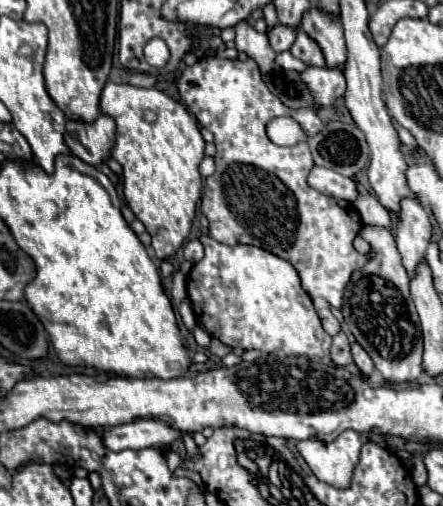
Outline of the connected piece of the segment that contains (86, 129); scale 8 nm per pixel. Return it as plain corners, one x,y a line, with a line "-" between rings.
101,113
93,123
71,119
67,121
67,145
75,157
85,163
103,163
115,141
115,121
113,117

